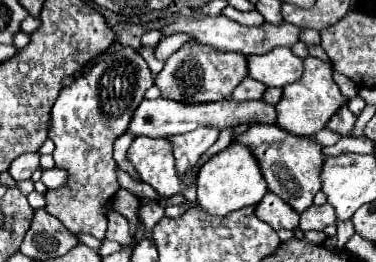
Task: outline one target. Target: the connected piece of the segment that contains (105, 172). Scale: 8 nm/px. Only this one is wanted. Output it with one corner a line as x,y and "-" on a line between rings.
117,47
113,53
101,55
101,61
71,85
65,85
57,97
51,111
49,139
55,143
55,167
67,171
69,177
63,187
45,193
45,211
57,217
71,233
89,233
97,239
105,237
107,217
103,207
119,191
113,141
127,131
137,105
151,85
153,75
139,51

